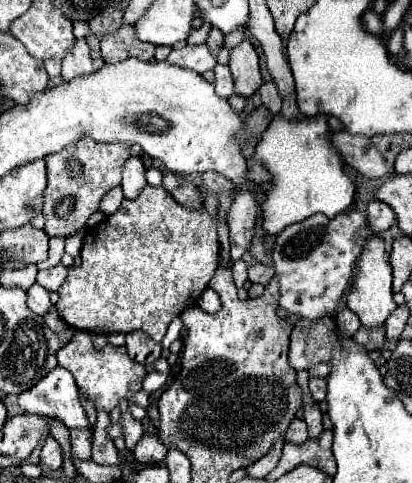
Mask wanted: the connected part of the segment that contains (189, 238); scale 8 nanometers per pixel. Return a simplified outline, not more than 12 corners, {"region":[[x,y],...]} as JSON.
{"region":[[163,187],[87,229],[55,309],[161,341],[219,267],[203,205]]}

